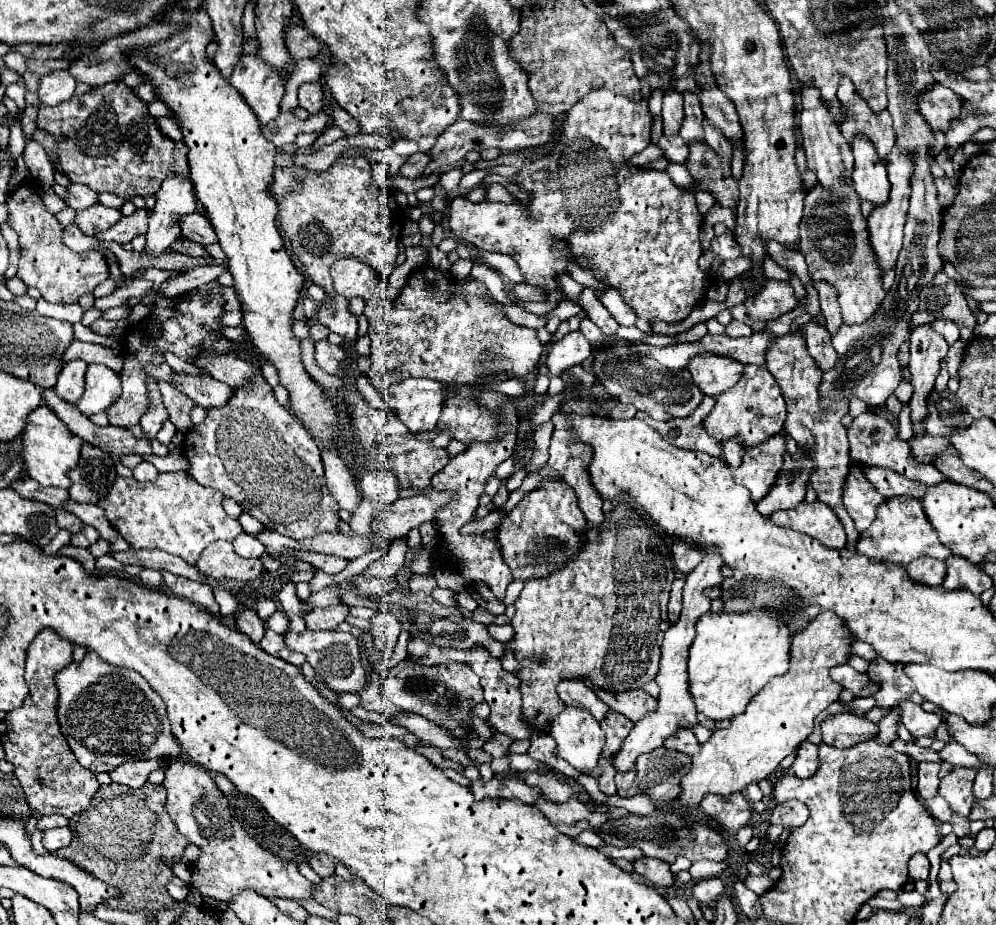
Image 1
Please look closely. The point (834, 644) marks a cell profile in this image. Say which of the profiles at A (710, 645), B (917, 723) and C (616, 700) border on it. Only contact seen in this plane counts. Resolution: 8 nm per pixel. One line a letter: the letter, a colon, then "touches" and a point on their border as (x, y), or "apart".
A: touches (767, 682)
B: apart
C: apart

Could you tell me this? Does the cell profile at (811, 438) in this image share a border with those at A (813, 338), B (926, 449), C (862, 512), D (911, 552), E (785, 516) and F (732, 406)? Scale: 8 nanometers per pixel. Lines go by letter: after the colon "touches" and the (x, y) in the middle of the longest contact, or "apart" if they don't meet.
A: touches (809, 353)
B: apart
C: touches (843, 502)
D: touches (857, 542)
E: touches (837, 517)
F: touches (781, 393)

